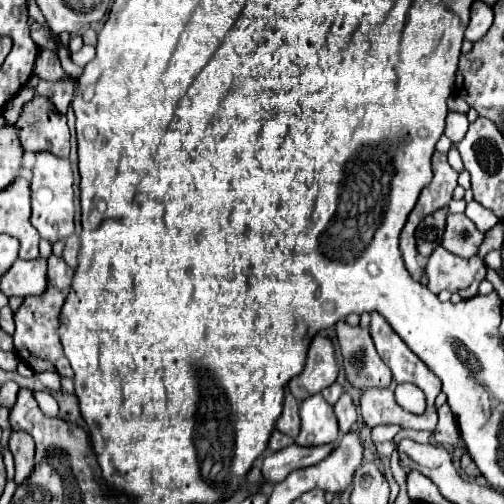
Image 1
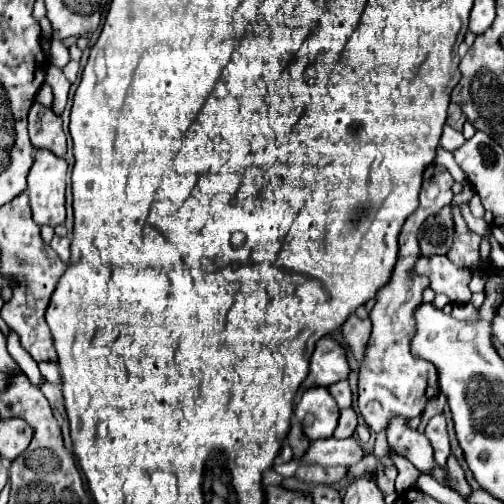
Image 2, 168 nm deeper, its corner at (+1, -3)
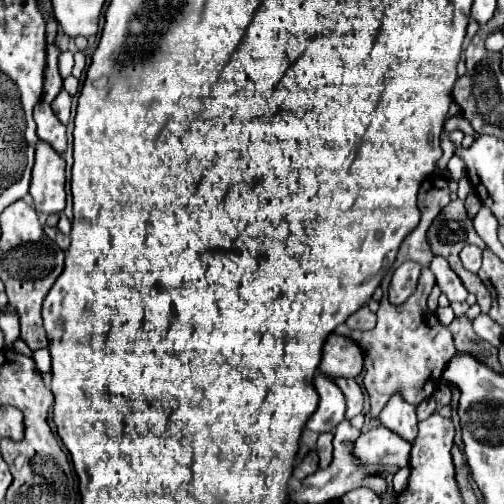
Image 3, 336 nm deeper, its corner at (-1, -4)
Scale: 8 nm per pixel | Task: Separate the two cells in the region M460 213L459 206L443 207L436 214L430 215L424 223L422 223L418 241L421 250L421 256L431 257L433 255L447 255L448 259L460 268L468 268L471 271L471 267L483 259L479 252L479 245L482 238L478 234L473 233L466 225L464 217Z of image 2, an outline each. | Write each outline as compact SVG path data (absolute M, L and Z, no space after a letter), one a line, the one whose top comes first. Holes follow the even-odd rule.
M443 207L422 223L418 235L421 256L447 255L452 248L455 238L452 208Z
M453 206L452 214L455 223L455 238L447 256L456 267L468 268L471 271L471 267L483 259L479 252L482 238L470 231L462 213L460 213L459 206Z

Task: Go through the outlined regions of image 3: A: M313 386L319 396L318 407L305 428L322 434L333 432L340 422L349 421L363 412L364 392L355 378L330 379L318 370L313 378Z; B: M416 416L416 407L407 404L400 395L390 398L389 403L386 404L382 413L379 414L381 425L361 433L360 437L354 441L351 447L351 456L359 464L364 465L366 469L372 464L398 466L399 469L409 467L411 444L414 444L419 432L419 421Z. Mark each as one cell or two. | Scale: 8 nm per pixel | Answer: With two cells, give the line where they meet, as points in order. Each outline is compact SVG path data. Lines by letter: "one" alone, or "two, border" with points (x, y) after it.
A: two, border (334, 379), (333, 382), (344, 397), (346, 405), (345, 418)
B: two, border (381, 425), (397, 433), (410, 444)

